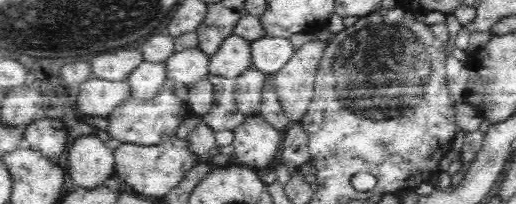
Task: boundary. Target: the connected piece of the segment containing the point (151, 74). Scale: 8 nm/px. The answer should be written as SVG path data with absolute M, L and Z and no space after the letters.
M140 63L131 70L131 75L126 79L131 88L131 95L137 99L153 99L164 88L167 82L166 71L163 63Z

